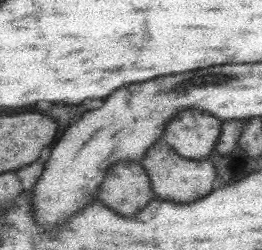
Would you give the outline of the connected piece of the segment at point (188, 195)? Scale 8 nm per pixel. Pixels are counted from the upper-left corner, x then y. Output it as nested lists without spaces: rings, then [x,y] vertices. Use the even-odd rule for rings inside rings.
[[[159,141],[159,145],[151,147],[151,153],[143,161],[143,167],[151,173],[153,190],[155,195],[162,201],[199,201],[199,197],[207,197],[211,189],[215,187],[217,171],[213,165],[213,159],[189,160],[179,157],[179,153],[174,147],[169,147],[165,141]]]

